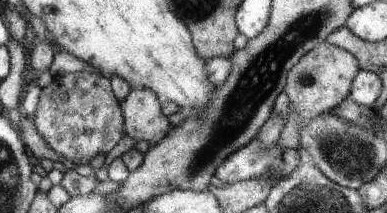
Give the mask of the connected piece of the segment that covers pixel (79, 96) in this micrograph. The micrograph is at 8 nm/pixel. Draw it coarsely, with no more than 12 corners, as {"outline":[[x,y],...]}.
{"outline":[[78,71],[41,88],[33,122],[88,163],[126,135],[111,80]]}

